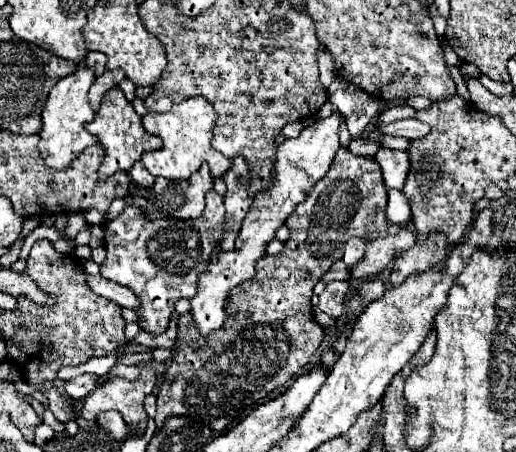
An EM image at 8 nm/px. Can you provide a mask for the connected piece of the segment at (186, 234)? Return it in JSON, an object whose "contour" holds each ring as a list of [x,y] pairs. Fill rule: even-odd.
{"contour":[[[209,190],[205,196],[205,208],[199,218],[179,220],[179,218],[157,218],[147,220],[141,208],[127,206],[115,220],[105,224],[105,250],[107,258],[101,264],[101,276],[107,280],[113,280],[125,288],[131,288],[139,300],[141,300],[141,314],[139,314],[139,326],[143,330],[149,330],[153,334],[161,334],[167,330],[167,322],[171,314],[175,312],[175,302],[181,298],[191,300],[197,292],[197,280],[199,274],[205,270],[205,266],[211,260],[211,254],[221,240],[225,232],[225,208],[223,208],[223,196],[219,196],[215,190]]]}

